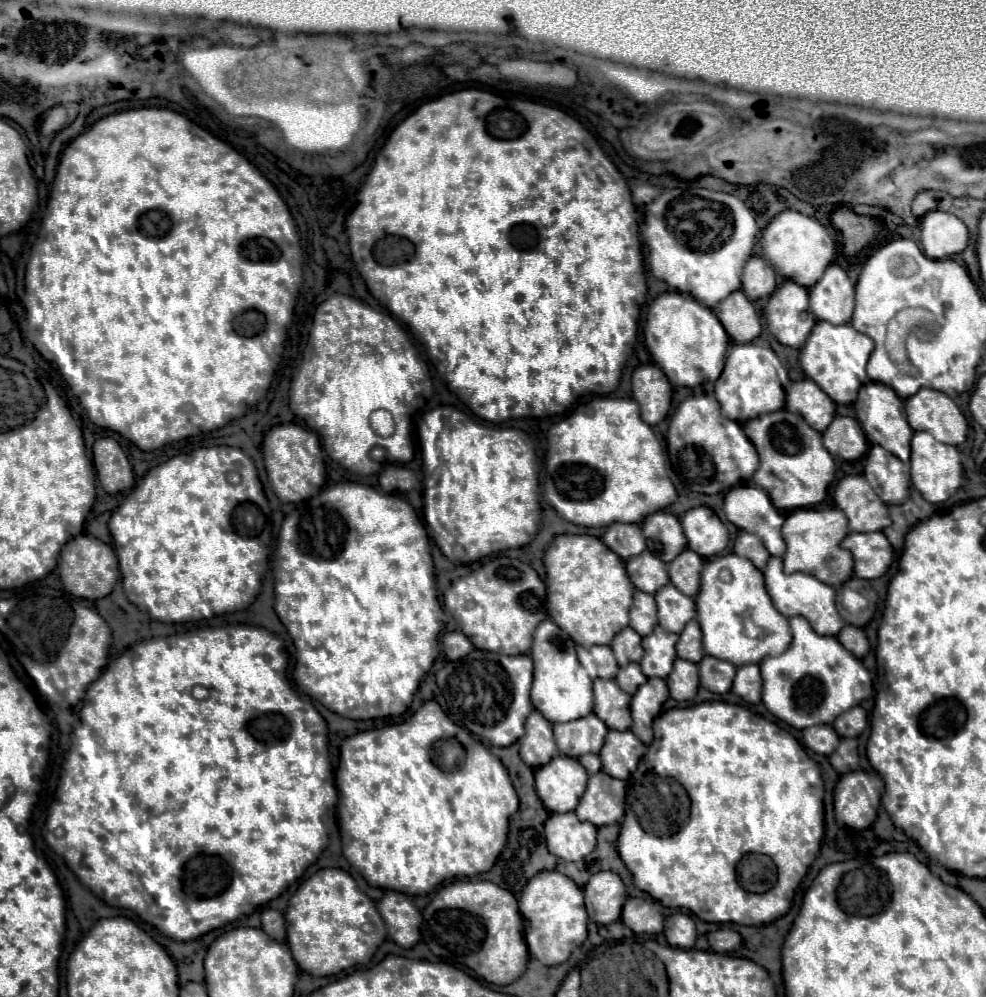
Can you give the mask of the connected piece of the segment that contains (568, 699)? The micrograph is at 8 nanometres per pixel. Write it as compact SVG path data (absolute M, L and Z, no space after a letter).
M544 619L534 633L530 655L536 663L532 683L534 709L538 709L550 723L564 723L592 713L592 679L602 677L596 677L596 665L587 648L574 644L570 635L564 633L552 619Z

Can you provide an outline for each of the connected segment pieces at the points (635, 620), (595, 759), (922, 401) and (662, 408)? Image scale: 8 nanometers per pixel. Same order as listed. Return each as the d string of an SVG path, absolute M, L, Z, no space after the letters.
M636 591L634 605L630 607L630 627L640 635L648 635L652 627L658 623L656 619L656 601L650 593Z
M586 753L586 755L582 755L580 759L578 759L582 765L584 765L584 769L590 773L590 775L594 775L596 771L600 771L600 757L598 755L594 755L594 753Z
M920 389L906 399L908 423L914 431L928 431L948 445L962 445L968 437L968 423L956 403L936 389Z
M653 363L642 365L634 371L632 395L640 405L644 423L648 425L658 425L670 411L672 387L660 367Z

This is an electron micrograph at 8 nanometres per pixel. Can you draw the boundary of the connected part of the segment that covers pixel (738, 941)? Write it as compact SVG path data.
M718 929L708 933L708 941L712 951L716 953L732 953L742 945L742 937L734 929Z

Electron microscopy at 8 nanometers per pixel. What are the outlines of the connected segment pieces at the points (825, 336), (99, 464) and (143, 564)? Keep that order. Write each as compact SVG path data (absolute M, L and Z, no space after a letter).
M818 321L812 329L812 335L808 335L804 347L800 349L800 365L804 373L818 383L818 387L838 405L854 403L858 389L868 381L866 377L866 361L874 349L874 341L856 331L850 323L844 325L832 325L828 321Z
M102 437L94 443L94 465L98 481L106 493L114 495L134 485L134 473L120 443L112 437Z
M229 446L200 447L188 455L176 455L168 459L166 463L150 469L124 499L124 503L112 513L108 521L108 529L114 539L114 549L120 561L120 573L122 573L122 585L124 593L130 603L134 603L140 611L148 613L150 617L162 621L162 623L186 623L186 621L200 621L210 619L214 615L234 613L240 609L246 609L254 597L260 591L260 579L266 569L268 559L268 545L270 545L270 523L268 523L268 499L262 491L256 467L250 457L242 453L242 449Z

